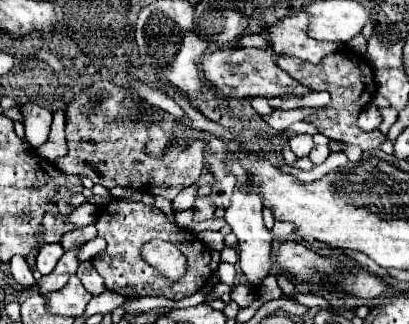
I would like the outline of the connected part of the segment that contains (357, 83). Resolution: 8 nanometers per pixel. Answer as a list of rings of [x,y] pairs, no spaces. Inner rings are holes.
[[[337,51],[327,55],[319,65],[311,65],[293,57],[277,57],[277,65],[289,73],[289,77],[293,77],[295,81],[299,81],[301,85],[305,85],[309,91],[327,91],[331,95],[329,107],[319,107],[315,109],[315,113],[311,117],[307,117],[309,123],[313,123],[319,133],[327,135],[333,141],[339,143],[351,143],[351,145],[359,145],[361,149],[371,149],[371,147],[379,147],[385,137],[379,131],[361,131],[357,127],[357,117],[361,113],[361,109],[371,101],[371,93],[375,91],[375,77],[373,77],[373,69],[371,65],[367,65],[367,61],[359,55],[353,55],[351,51]]]

